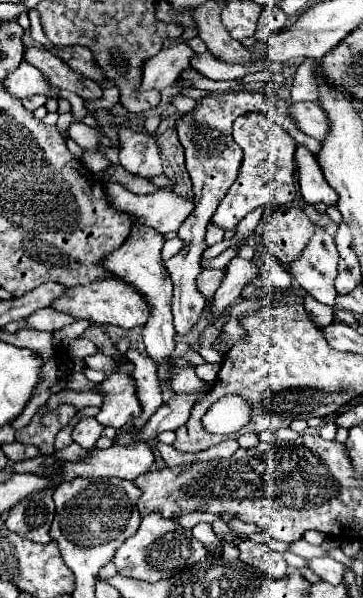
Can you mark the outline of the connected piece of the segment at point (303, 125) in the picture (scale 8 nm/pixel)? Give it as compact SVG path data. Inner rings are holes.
M297 102L297 104L291 104L289 110L291 110L293 122L301 132L317 140L323 140L327 136L329 120L317 102Z

